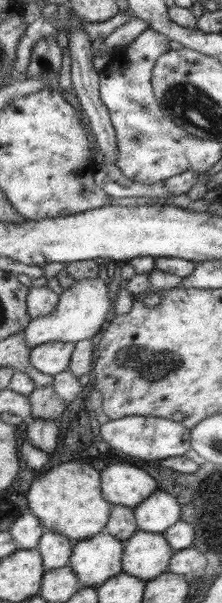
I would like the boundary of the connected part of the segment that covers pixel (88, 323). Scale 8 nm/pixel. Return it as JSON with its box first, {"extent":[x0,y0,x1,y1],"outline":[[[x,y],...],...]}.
{"extent":[24,277,113,349],"outline":[[[94,277],[76,281],[60,294],[56,307],[42,317],[31,319],[24,328],[24,343],[28,349],[48,343],[48,341],[68,341],[76,343],[84,338],[96,338],[104,329],[109,316],[112,313],[113,305],[107,297],[107,285],[102,279]]]}

